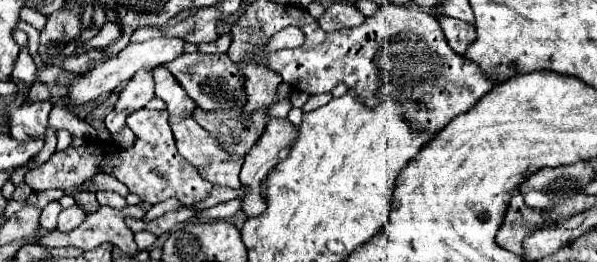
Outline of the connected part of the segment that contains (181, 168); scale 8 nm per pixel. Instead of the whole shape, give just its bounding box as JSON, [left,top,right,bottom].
[25,109,213,205]

